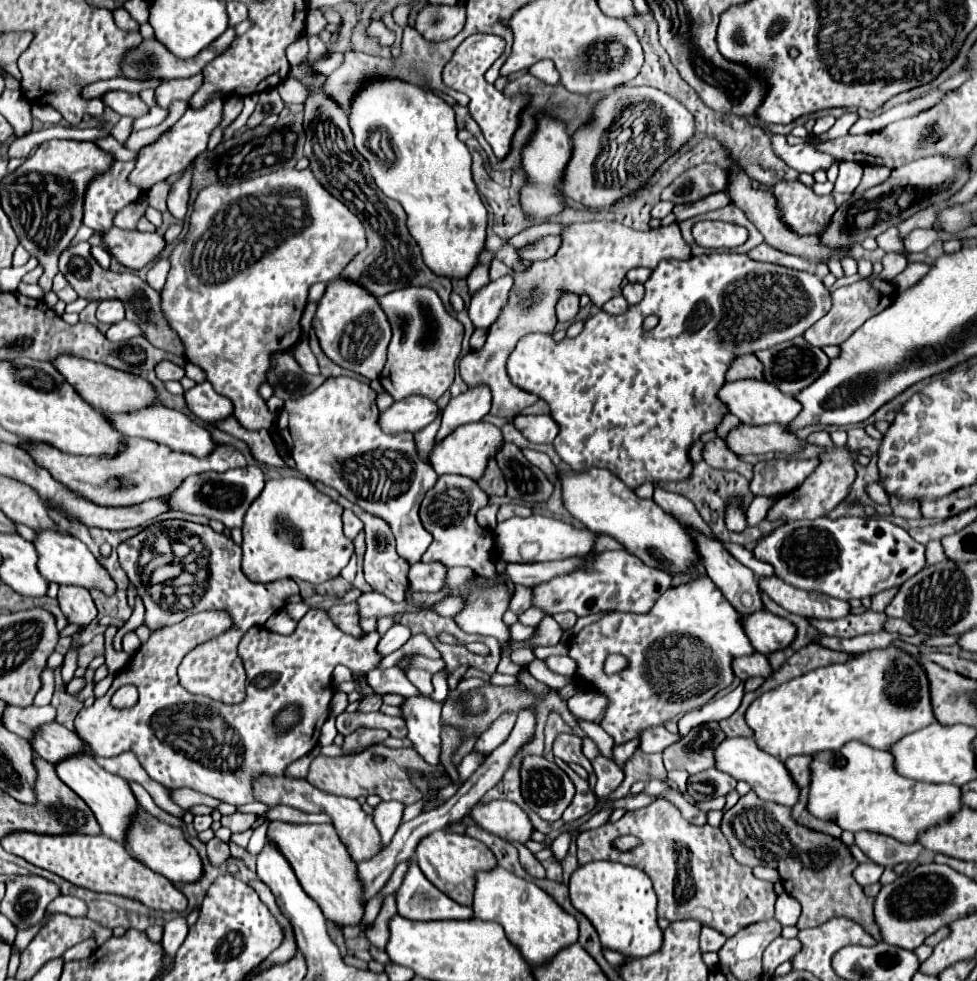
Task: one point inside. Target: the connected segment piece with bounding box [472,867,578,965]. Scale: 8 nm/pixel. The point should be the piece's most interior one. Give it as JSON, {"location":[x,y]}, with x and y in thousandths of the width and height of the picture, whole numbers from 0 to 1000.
{"location":[548,943]}

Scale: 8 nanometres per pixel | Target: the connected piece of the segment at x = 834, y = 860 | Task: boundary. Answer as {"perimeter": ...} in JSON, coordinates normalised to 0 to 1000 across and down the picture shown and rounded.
{"perimeter":[[[772,806],[757,812],[757,817],[741,829],[737,845],[755,880],[764,884],[786,882],[796,886],[802,906],[821,923],[821,933],[815,943],[819,949],[837,945],[854,935],[870,935],[903,959],[901,945],[897,945],[897,937],[893,935],[893,914],[884,912],[882,904],[872,894],[878,880],[874,878],[868,861],[843,849],[827,847],[811,837],[809,823],[780,817],[772,810]]]}

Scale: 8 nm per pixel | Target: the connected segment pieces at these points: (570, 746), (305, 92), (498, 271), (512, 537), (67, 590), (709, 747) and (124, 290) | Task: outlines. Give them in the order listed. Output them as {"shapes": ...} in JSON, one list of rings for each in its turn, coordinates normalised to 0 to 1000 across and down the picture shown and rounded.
{"shapes":[[[[577,747],[577,749],[571,749],[569,755],[567,755],[567,761],[565,761],[567,770],[573,772],[575,776],[579,778],[592,778],[596,780],[602,788],[606,788],[606,778],[600,774],[600,770],[596,768],[596,753],[585,749],[585,747]]],[[[297,78],[291,85],[287,85],[282,91],[285,91],[291,105],[311,105],[311,101],[315,101],[315,97],[321,93],[319,87],[307,85]]],[[[606,225],[606,227],[590,227],[577,231],[573,238],[575,248],[567,262],[557,266],[547,266],[538,276],[528,276],[514,266],[506,264],[502,272],[502,284],[510,284],[512,280],[526,282],[524,301],[520,301],[520,313],[512,317],[508,329],[499,335],[497,350],[493,356],[481,358],[471,368],[471,382],[479,394],[497,390],[504,397],[504,423],[524,427],[536,415],[549,411],[549,403],[528,394],[520,380],[518,368],[528,354],[530,346],[538,339],[567,339],[569,331],[569,305],[577,297],[590,301],[602,301],[608,311],[616,313],[622,305],[637,301],[635,288],[647,272],[663,272],[669,274],[676,264],[706,264],[706,252],[696,240],[694,227],[684,231],[673,231],[667,235],[649,235],[631,225]]],[[[549,523],[538,529],[524,527],[516,533],[510,533],[510,537],[508,537],[508,558],[510,558],[512,568],[520,574],[569,572],[569,570],[600,566],[606,562],[610,547],[612,545],[606,543],[604,539],[592,539],[573,529],[549,525]]],[[[61,596],[59,615],[72,635],[80,635],[80,637],[88,639],[98,631],[98,619],[96,619],[96,613],[88,598]]],[[[735,737],[714,739],[706,743],[706,747],[696,753],[696,757],[690,757],[678,766],[680,780],[684,786],[698,784],[704,790],[723,786],[731,782],[729,766],[737,755],[741,755],[741,747],[737,745]]],[[[82,246],[82,248],[74,250],[72,254],[68,254],[61,260],[61,278],[70,284],[70,288],[76,293],[80,303],[86,303],[90,307],[121,305],[129,313],[135,311],[135,327],[143,331],[143,335],[147,337],[147,344],[158,354],[164,354],[164,356],[180,360],[180,362],[188,362],[188,354],[186,354],[182,341],[172,333],[172,329],[170,329],[170,325],[168,325],[168,321],[164,317],[164,299],[158,297],[147,284],[143,284],[137,278],[117,278],[117,276],[104,274],[98,268],[98,264],[94,264],[90,246]]]]}

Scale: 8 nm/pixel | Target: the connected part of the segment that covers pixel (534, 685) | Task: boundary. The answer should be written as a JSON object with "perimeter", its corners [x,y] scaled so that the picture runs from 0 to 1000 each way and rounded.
{"perimeter":[[[516,594],[516,598],[504,598],[504,602],[487,602],[487,607],[479,607],[479,611],[475,611],[475,621],[473,621],[469,627],[465,627],[465,633],[467,633],[467,637],[473,639],[473,643],[477,643],[477,645],[504,647],[504,649],[508,649],[508,651],[510,651],[510,657],[512,657],[512,676],[510,676],[508,684],[514,686],[514,688],[524,688],[524,690],[528,690],[528,694],[530,694],[536,702],[540,702],[545,708],[549,708],[551,713],[555,713],[563,702],[561,702],[557,696],[553,696],[553,694],[549,694],[547,690],[542,690],[542,686],[538,686],[534,678],[524,676],[524,672],[522,672],[522,653],[524,653],[524,651],[522,651],[522,641],[520,641],[520,637],[514,633],[516,625],[520,623],[520,617],[522,617],[522,600],[520,600],[518,594]]]}

